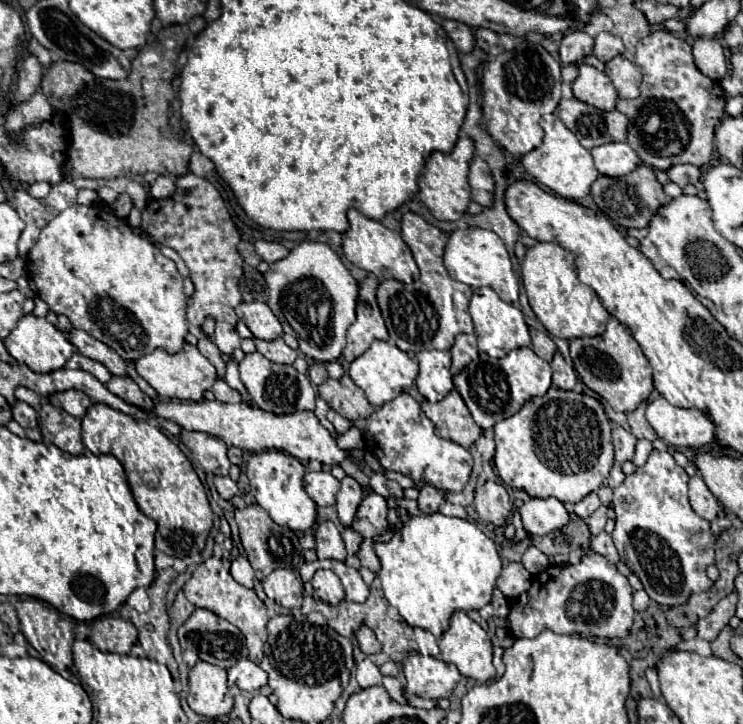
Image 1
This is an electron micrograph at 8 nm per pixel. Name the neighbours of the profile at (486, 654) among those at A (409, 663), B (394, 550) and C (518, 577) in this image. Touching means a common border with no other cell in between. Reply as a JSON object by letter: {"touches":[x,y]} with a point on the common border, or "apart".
{"A":{"touches":[451,663]},"B":{"touches":[449,620]},"C":"apart"}

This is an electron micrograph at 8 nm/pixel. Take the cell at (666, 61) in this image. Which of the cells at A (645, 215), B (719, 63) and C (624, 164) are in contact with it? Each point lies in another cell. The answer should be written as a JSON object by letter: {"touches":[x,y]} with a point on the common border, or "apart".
{"A":{"touches":[648,165]},"B":{"touches":[700,69]},"C":{"touches":[634,151]}}

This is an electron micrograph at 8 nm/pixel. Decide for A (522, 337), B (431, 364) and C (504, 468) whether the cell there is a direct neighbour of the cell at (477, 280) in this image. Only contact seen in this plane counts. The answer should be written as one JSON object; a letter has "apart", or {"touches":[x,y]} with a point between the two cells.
{"A":{"touches":[497,294]},"B":"apart","C":"apart"}

